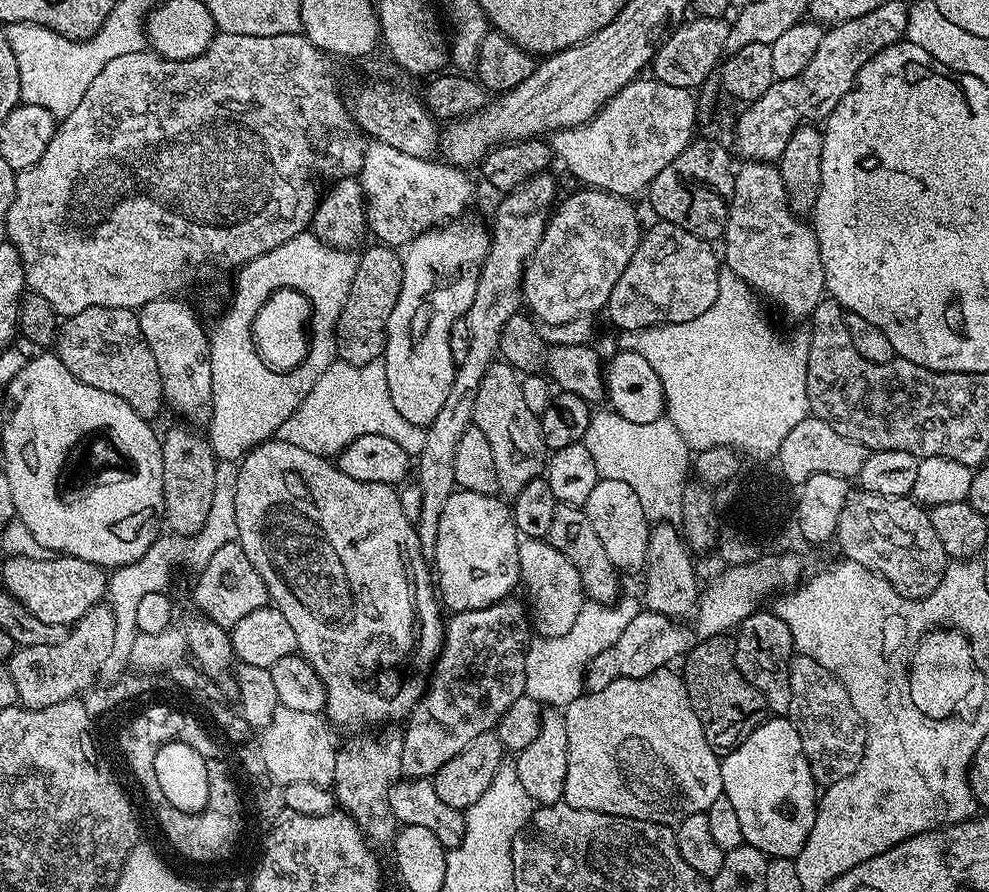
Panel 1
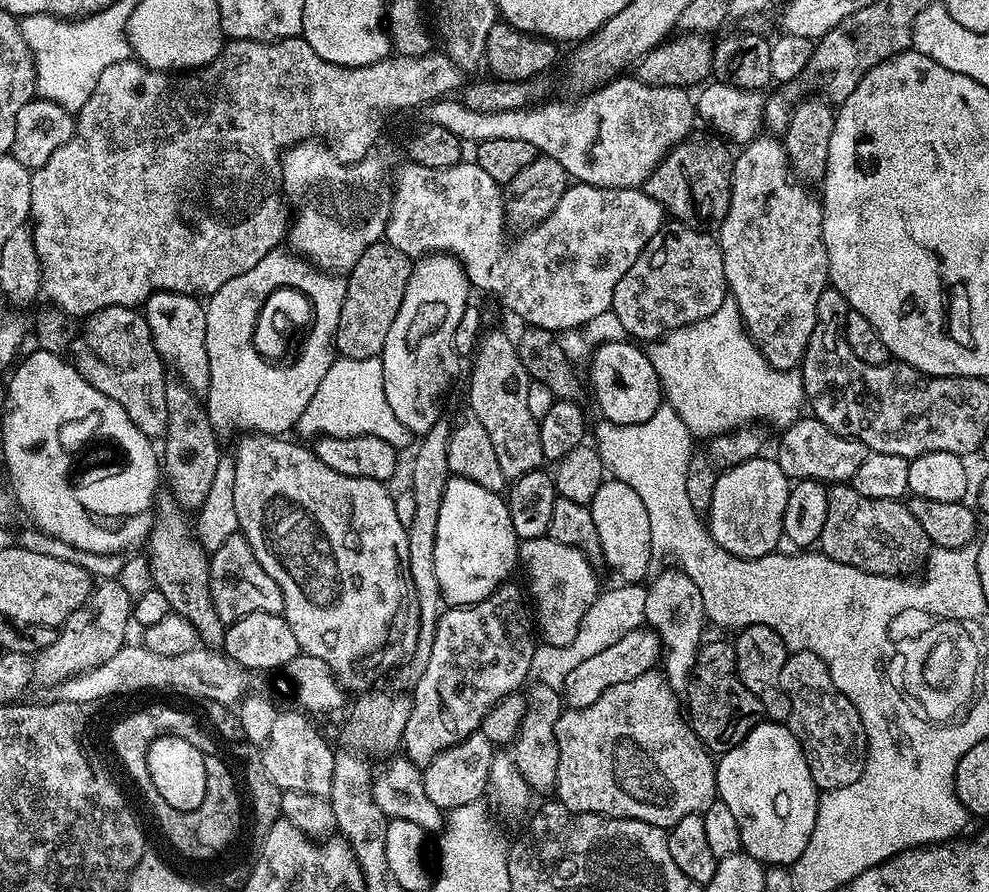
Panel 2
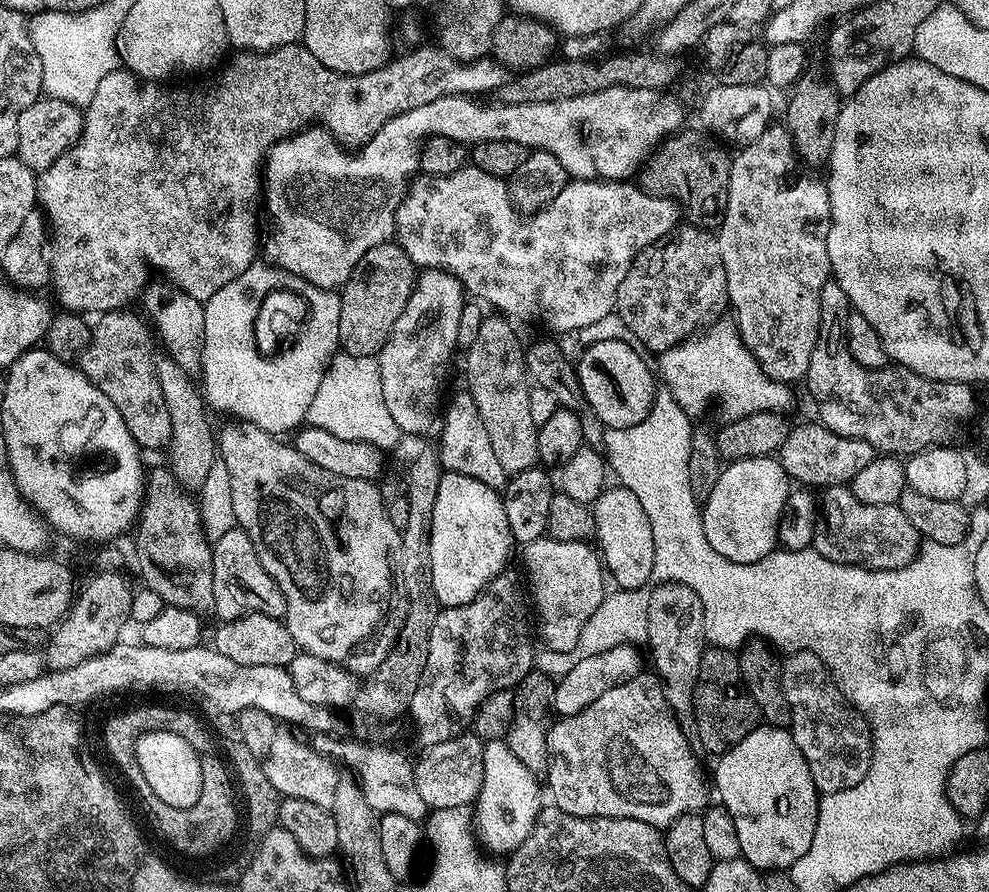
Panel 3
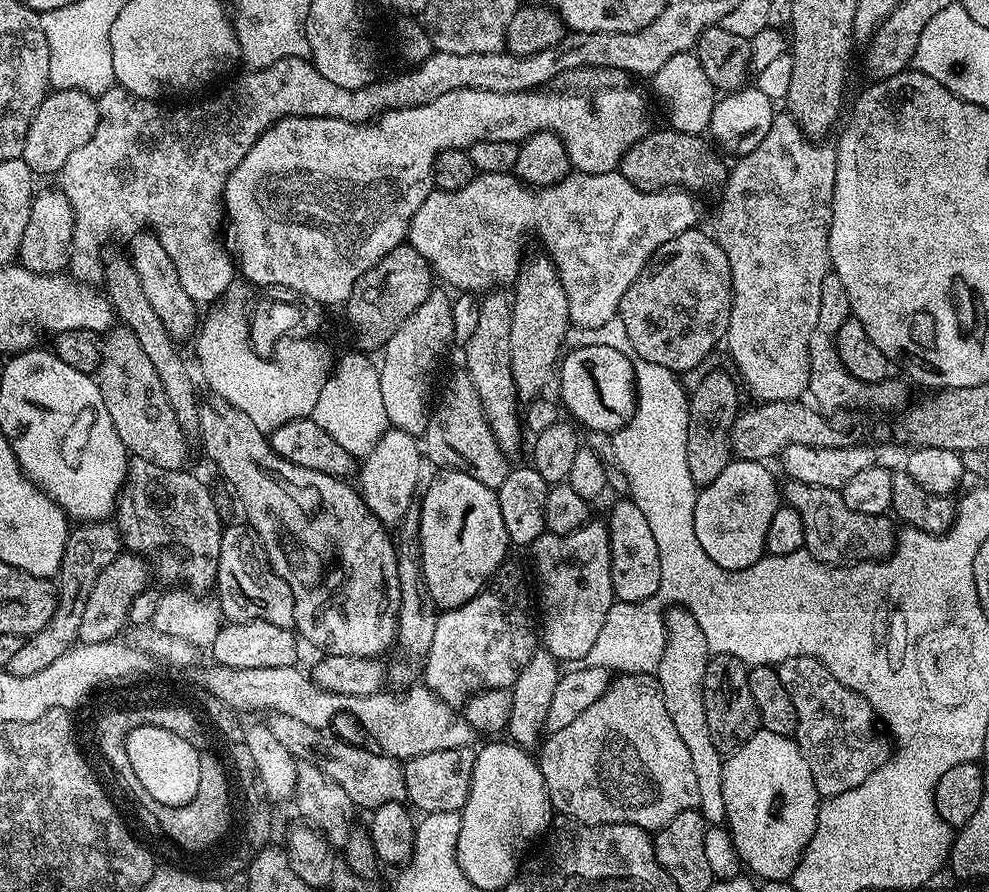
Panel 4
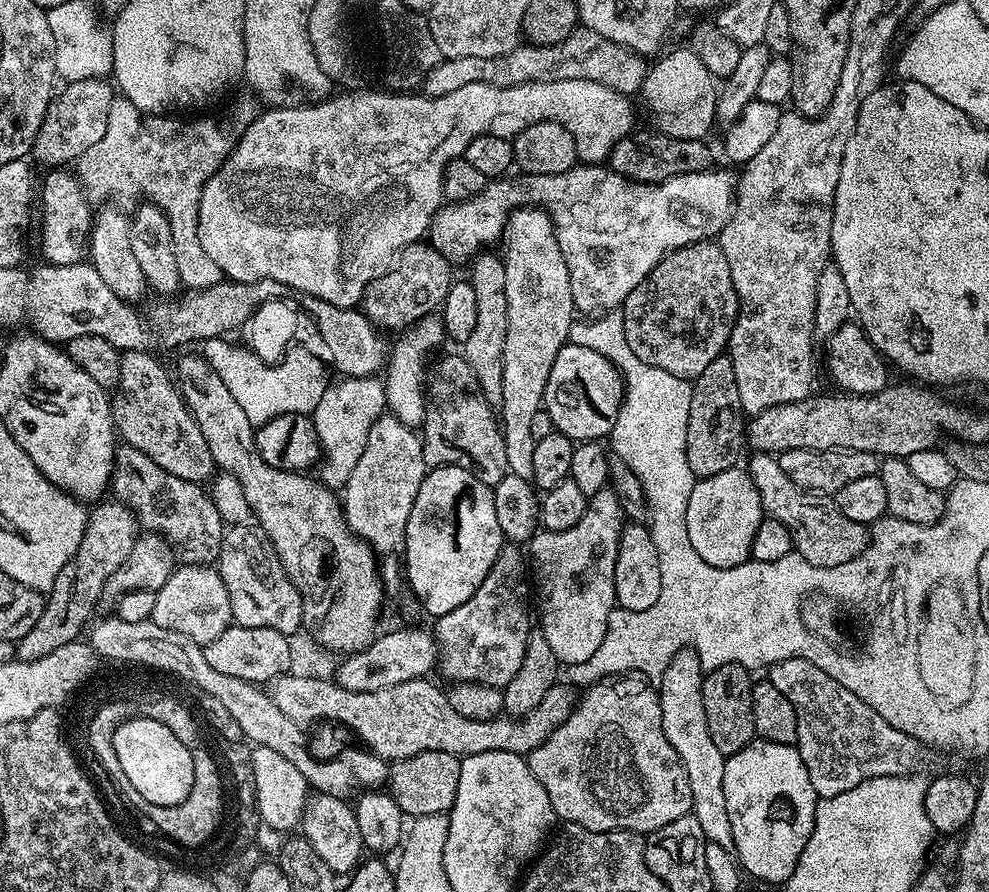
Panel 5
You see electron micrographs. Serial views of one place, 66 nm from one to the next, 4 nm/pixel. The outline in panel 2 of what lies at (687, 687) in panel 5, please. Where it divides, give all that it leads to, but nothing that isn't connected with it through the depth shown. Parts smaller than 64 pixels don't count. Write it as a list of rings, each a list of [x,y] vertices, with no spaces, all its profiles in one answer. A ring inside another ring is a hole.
[[[671,571],[662,573],[656,581],[653,579],[647,585],[649,588],[644,596],[644,604],[642,603],[642,616],[647,627],[660,639],[663,648],[662,671],[668,685],[672,687],[673,692],[680,694],[687,689],[688,677],[694,670],[696,654],[700,651],[702,643],[700,635],[703,634],[704,628],[706,629],[706,617],[698,586],[694,586],[694,582],[690,582],[690,578],[683,572]]]

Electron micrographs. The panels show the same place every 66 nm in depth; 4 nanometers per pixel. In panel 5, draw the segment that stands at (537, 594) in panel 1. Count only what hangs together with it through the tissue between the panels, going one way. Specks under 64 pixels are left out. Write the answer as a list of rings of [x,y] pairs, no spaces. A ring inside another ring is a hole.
[[[606,487],[591,493],[586,514],[570,530],[540,530],[530,541],[534,584],[540,587],[538,624],[546,642],[550,642],[550,650],[554,650],[557,661],[564,666],[586,662],[602,646],[608,619],[617,607],[614,566],[626,518],[619,498],[612,491]]]

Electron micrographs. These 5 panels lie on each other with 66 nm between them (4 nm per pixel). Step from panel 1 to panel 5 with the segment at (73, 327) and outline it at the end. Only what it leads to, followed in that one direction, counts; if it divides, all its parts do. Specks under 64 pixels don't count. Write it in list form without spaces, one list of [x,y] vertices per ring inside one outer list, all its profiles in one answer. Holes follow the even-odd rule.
[[[128,350],[120,357],[120,380],[110,400],[112,422],[119,439],[134,446],[134,450],[142,450],[142,454],[154,458],[162,470],[170,470],[170,474],[178,474],[178,478],[207,481],[207,476],[217,471],[210,446],[206,446],[206,438],[202,438],[202,430],[185,406],[169,369],[167,372],[150,353]]]

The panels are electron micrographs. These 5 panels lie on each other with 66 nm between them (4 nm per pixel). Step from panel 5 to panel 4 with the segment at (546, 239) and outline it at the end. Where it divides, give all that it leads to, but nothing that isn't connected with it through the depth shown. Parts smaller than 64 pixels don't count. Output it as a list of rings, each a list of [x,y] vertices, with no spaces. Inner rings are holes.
[[[547,254],[532,256],[520,265],[514,281],[512,321],[510,322],[510,362],[516,387],[516,399],[531,402],[545,391],[548,379],[553,379],[554,369],[561,359],[560,347],[570,329],[568,299],[560,281],[560,271]]]

